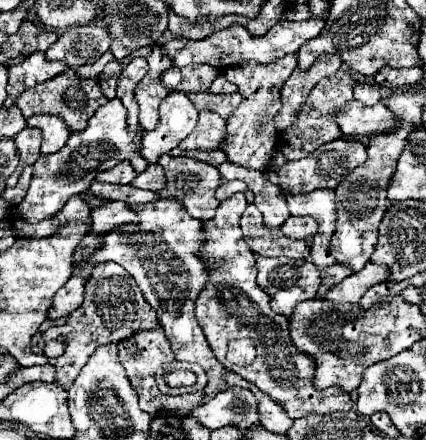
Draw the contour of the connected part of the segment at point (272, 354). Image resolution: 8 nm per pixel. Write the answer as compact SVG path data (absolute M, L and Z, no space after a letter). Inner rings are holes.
M235 193L221 201L213 221L203 223L207 243L201 253L209 263L211 279L195 301L195 315L209 341L209 347L225 369L241 375L243 379L257 385L263 393L277 399L277 403L283 405L291 419L303 417L305 413L325 415L335 411L349 411L353 401L351 395L341 387L333 385L327 389L317 389L313 385L315 359L293 345L289 319L271 309L271 297L255 283L255 255L245 243L239 227L239 219L245 207L245 195ZM231 341L243 341L243 347L233 347L233 355L227 355Z

